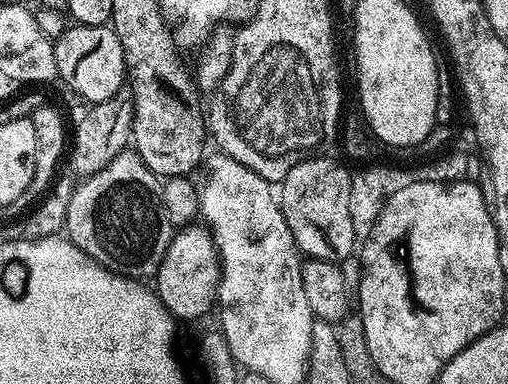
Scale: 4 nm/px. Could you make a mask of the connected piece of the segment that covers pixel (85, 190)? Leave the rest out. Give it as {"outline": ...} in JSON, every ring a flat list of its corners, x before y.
{"outline":[[125,149,104,169,83,178,67,205,65,234,88,257,118,275,146,281,157,276,176,234,163,203,163,180,144,165,138,152]]}

